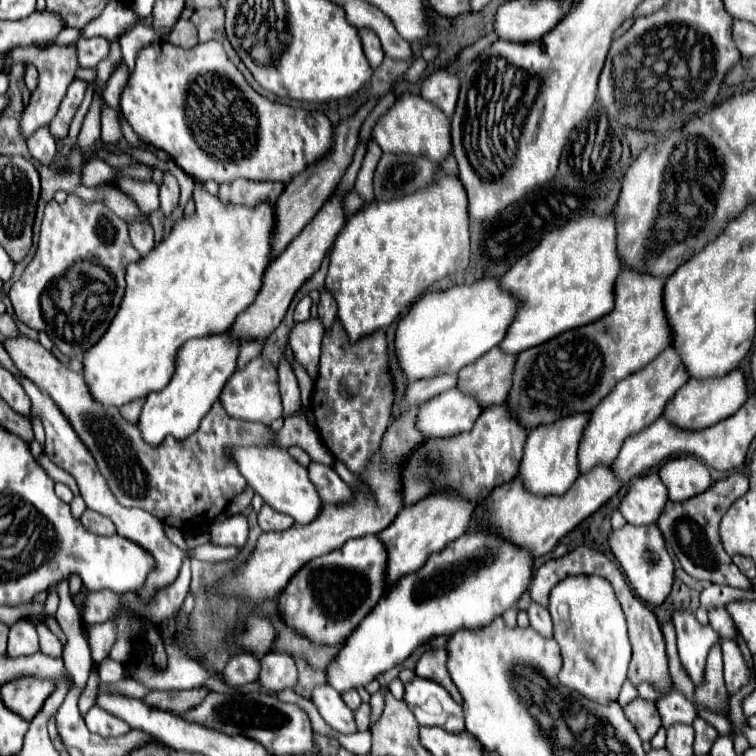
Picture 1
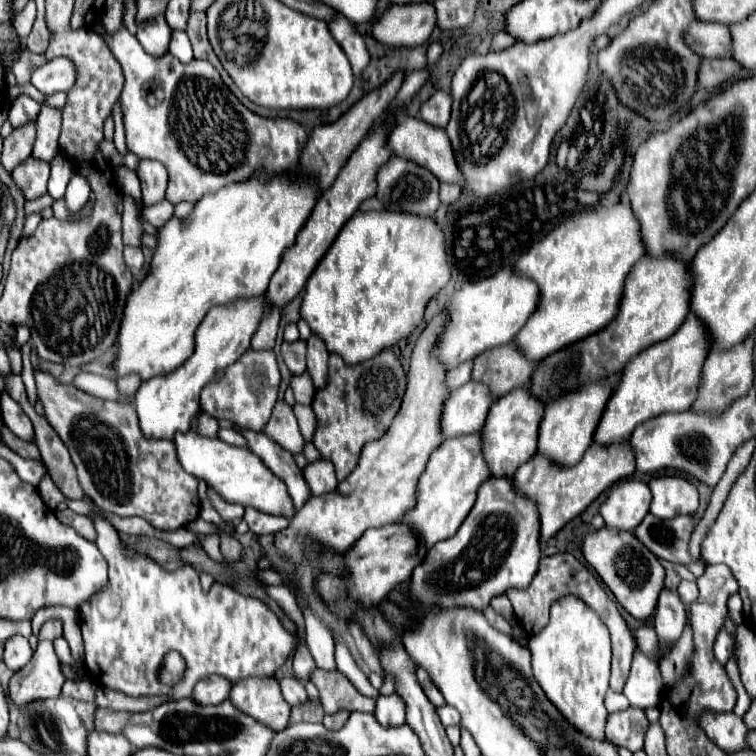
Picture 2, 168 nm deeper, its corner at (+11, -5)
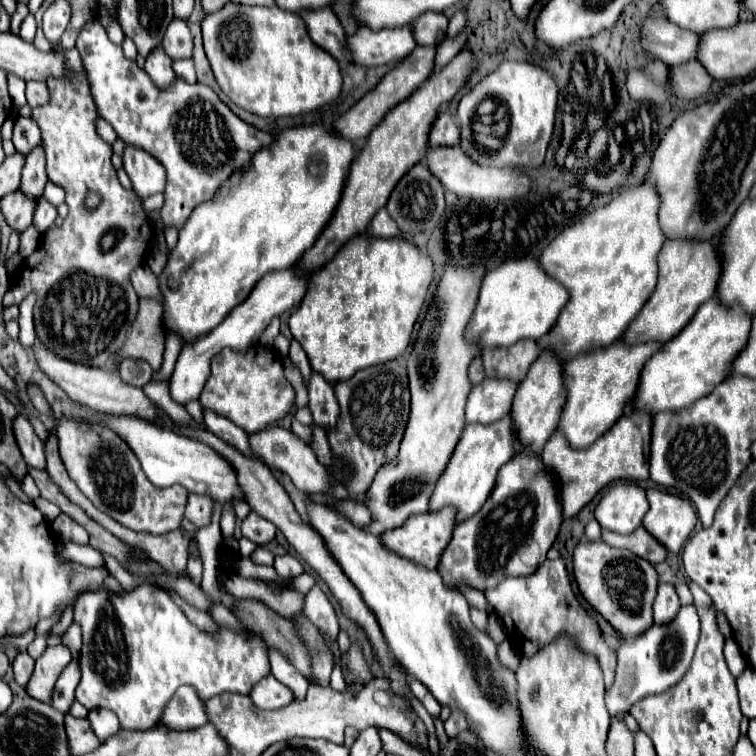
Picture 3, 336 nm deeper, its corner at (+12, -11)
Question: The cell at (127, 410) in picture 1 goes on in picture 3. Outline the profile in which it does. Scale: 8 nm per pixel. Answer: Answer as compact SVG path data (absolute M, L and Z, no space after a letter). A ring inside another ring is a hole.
M126 358L120 366L118 372L124 380L124 384L132 384L132 386L146 386L150 382L152 376L152 368L146 360L136 360L136 358Z

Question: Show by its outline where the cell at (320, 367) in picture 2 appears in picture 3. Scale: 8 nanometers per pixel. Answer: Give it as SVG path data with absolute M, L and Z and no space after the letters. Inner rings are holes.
M312 372L308 382L308 392L310 392L310 410L314 416L314 424L322 428L334 426L340 414L338 400L334 396L334 386L322 374Z

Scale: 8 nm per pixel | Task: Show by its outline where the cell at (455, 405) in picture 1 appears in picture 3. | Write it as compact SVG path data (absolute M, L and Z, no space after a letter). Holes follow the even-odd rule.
M484 380L474 386L466 402L466 424L492 424L508 416L516 384L510 380Z

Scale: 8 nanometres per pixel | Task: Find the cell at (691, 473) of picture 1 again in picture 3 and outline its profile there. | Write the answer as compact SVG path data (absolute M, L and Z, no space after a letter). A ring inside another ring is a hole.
M650 488L646 490L650 510L644 516L644 528L656 536L672 554L678 554L690 532L696 526L696 510L690 500L670 492Z

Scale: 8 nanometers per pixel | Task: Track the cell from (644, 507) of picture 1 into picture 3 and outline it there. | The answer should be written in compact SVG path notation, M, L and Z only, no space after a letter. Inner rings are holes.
M618 482L600 498L596 506L596 520L604 530L632 534L642 524L646 512L646 490L630 482Z

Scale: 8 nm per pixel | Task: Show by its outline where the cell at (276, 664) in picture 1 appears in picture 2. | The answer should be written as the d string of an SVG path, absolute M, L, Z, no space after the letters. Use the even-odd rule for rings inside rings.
M249 678L245 682L237 682L229 692L229 700L233 706L245 710L245 714L271 730L283 730L289 724L291 708L283 700L275 680Z

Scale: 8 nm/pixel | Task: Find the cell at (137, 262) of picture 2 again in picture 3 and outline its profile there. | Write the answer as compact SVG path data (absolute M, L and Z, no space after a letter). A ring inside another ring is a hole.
M138 266L136 272L132 272L130 276L132 276L132 286L138 296L162 300L162 294L158 288L158 278L152 274L152 270L148 266Z

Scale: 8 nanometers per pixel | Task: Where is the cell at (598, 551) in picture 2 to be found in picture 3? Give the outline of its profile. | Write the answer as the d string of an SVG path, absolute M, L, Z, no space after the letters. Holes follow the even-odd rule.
M580 542L574 548L574 578L588 604L600 612L624 638L640 636L652 626L652 602L658 590L654 566L630 550L612 548L606 542Z

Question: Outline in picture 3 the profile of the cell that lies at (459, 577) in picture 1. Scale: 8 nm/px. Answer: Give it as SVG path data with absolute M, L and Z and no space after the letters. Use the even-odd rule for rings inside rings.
M514 456L508 464L500 468L496 486L488 496L486 504L482 506L482 510L454 528L452 540L440 556L438 574L442 576L448 588L458 592L462 586L470 586L480 592L486 592L498 586L508 576L530 576L538 570L540 562L546 560L546 552L550 550L558 534L560 522L562 522L560 496L556 492L556 484L552 484L552 476L544 472L544 464L540 464L540 456Z

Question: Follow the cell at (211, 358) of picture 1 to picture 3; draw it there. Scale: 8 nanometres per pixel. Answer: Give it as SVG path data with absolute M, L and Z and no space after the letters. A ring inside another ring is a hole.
M294 268L282 270L282 272L270 272L268 276L264 276L254 290L250 292L250 296L238 304L212 332L208 332L208 336L200 336L200 340L196 340L196 344L184 344L174 374L170 376L170 396L172 400L176 400L178 404L186 406L192 400L198 400L208 374L210 374L210 362L216 354L220 354L224 348L232 348L234 352L246 352L252 344L258 342L260 334L264 332L264 328L270 324L270 320L274 316L280 316L284 310L290 310L292 306L296 306L304 294L306 294L306 276L300 276Z

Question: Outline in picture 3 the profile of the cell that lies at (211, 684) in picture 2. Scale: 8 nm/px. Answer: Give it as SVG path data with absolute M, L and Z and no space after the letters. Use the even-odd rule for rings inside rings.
M180 686L174 698L168 702L164 718L160 720L160 724L172 730L192 730L200 728L206 722L208 722L206 702L198 696L194 686Z

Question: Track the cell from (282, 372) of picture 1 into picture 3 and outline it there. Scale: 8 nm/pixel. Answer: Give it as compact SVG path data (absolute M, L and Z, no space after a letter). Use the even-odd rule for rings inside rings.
M282 426L266 428L266 430L250 436L250 446L262 458L262 462L266 466L286 472L292 478L292 482L296 484L296 488L300 488L302 492L330 492L330 478L328 478L324 466L316 460L312 448L302 438L298 438L292 430L286 430Z

